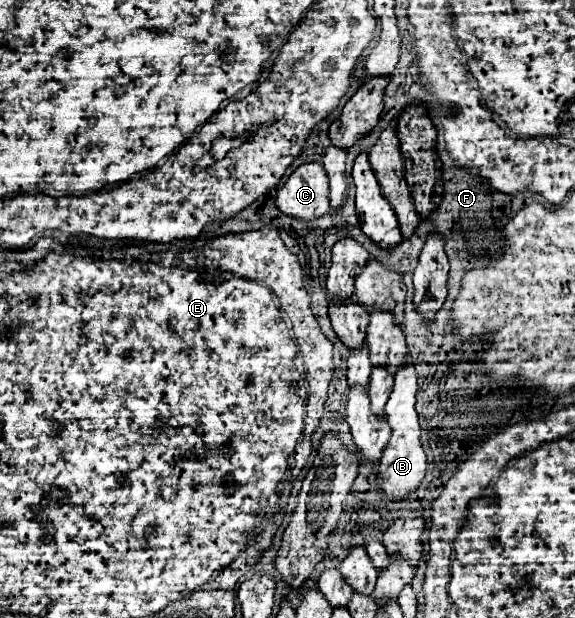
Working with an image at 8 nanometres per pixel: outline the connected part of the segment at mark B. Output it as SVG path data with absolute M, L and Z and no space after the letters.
M405 356L405 364L401 368L397 368L395 372L395 386L393 392L389 396L389 402L385 406L385 414L389 418L389 426L391 426L391 438L389 444L385 446L385 452L381 456L379 462L379 474L381 474L381 490L387 494L387 500L405 500L409 498L409 492L413 492L419 482L425 476L425 468L427 468L427 458L425 452L421 448L419 442L419 420L417 420L417 412L415 412L415 394L417 394L417 376L415 376L415 368L409 360L409 356Z

